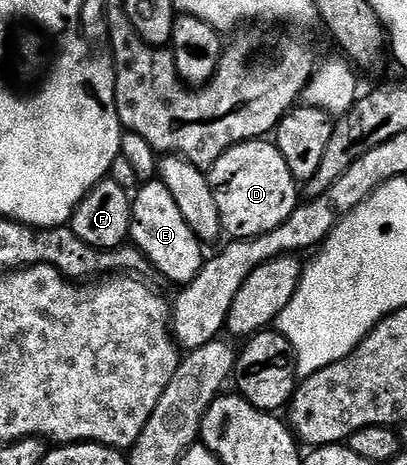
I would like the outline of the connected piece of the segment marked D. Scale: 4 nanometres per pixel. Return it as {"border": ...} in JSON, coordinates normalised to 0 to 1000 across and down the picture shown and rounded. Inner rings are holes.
{"border":[[[654,299],[585,305],[516,357],[511,378],[548,495],[575,514],[636,510],[649,497],[668,497],[668,488],[688,488],[737,439],[735,391],[708,368],[698,333]]]}

